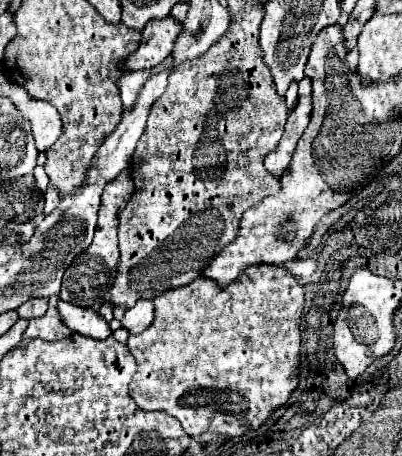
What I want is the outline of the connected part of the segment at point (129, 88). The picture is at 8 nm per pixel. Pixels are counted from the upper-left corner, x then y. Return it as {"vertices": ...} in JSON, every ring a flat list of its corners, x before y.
{"vertices":[[168,57,164,63,160,63,156,69,152,69,152,71,148,71,148,73,126,73,126,75,122,75,122,77,116,81,116,85,118,85,118,89,120,89,122,105,124,105,124,107,132,105,132,101,136,99,136,93,140,93,140,89,142,89,142,85,144,85,144,81,146,81,150,75,158,73,160,69,170,67,170,63,172,63,172,57]]}

